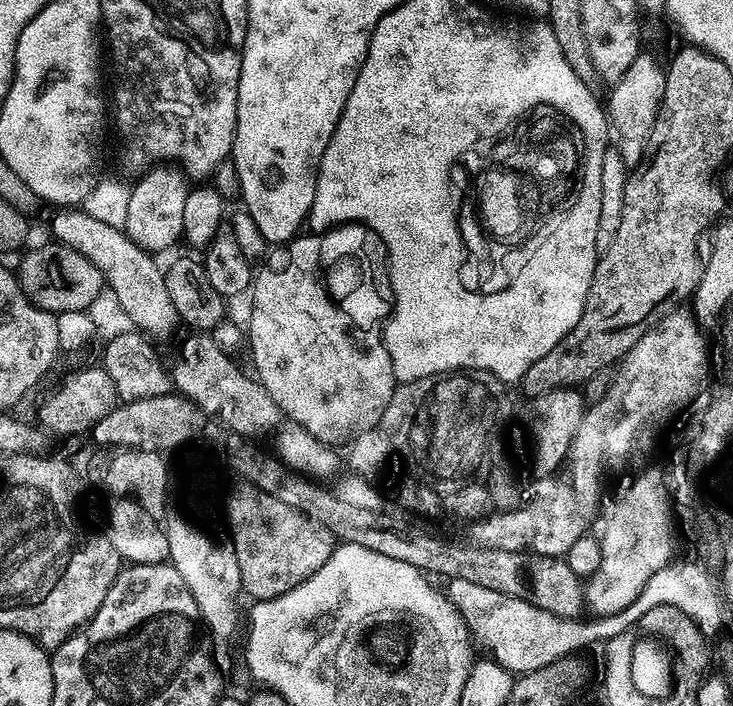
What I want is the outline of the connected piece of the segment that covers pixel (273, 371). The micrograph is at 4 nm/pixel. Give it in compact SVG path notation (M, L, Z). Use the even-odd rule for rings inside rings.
M355 222L341 224L319 234L304 235L297 235L283 246L273 247L263 261L264 269L261 272L259 269L255 273L250 289L252 317L248 320L248 328L246 324L246 344L248 340L249 346L252 347L252 364L256 367L257 372L255 375L258 377L259 383L264 385L273 405L279 411L281 408L296 423L294 425L297 429L308 432L314 439L329 446L337 446L336 444L344 446L356 436L375 429L383 421L386 402L390 402L390 394L394 394L398 383L382 335L382 325L392 310L392 283L388 277L388 251L378 238L378 234L374 234L374 230L370 230L365 224Z

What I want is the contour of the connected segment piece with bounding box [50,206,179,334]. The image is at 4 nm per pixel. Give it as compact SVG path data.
M68 206L55 212L57 213L50 226L53 234L51 237L57 243L77 250L98 266L109 291L114 292L121 310L134 323L131 325L146 334L162 334L168 326L179 321L174 304L170 301L169 291L166 290L165 271L159 268L155 262L157 259L151 253L137 246L123 229L93 218L82 208Z

